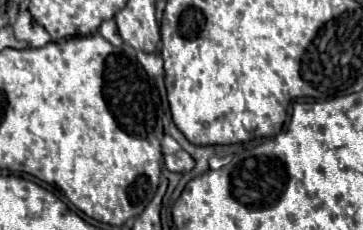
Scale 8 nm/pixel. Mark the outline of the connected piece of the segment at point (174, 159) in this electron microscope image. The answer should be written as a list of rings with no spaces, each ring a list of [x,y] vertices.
[[[179,150],[179,152],[175,152],[175,154],[165,156],[165,166],[167,166],[171,172],[189,172],[189,170],[193,170],[195,160],[193,160],[185,150]]]

